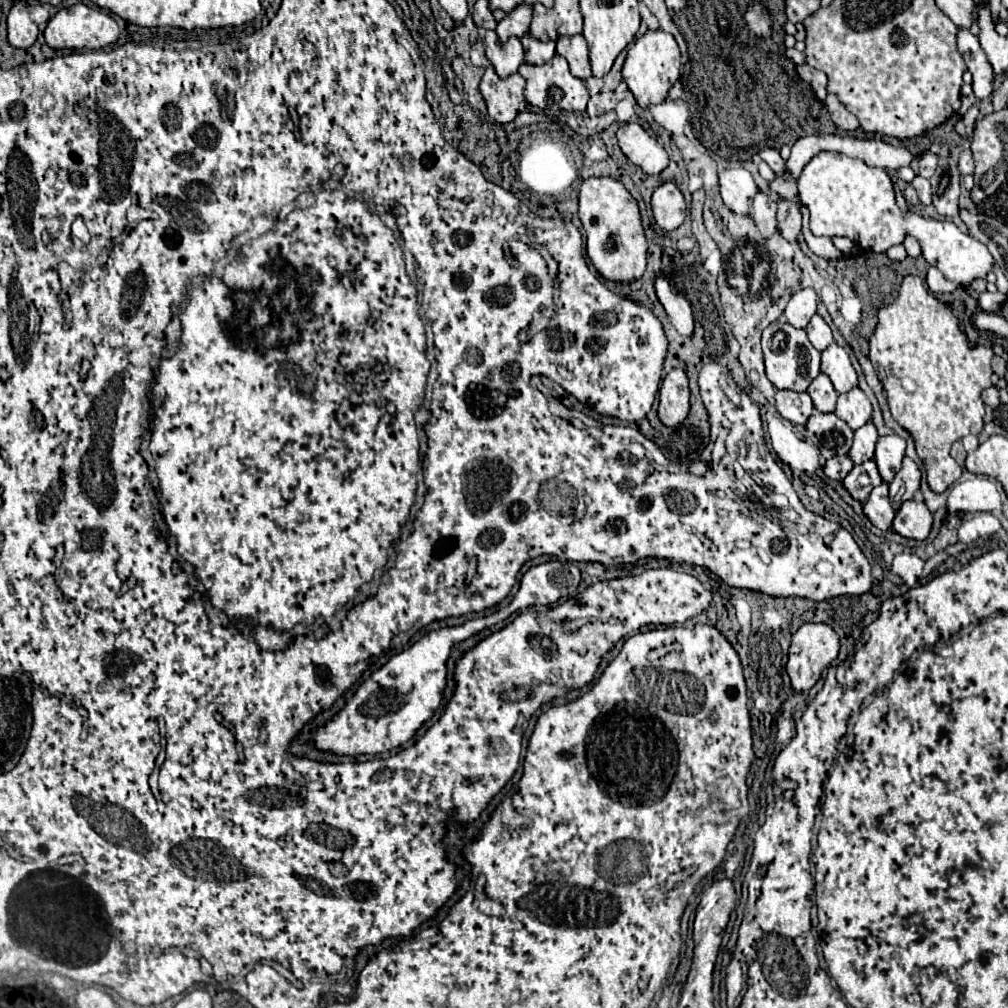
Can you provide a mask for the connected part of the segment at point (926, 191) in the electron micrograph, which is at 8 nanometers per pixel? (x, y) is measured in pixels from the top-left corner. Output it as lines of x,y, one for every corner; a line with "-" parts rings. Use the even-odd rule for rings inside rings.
916,176
914,182
912,182
912,186
918,190
920,202
924,206
930,206
932,204
932,186
930,186
930,182
926,178
922,178
922,176

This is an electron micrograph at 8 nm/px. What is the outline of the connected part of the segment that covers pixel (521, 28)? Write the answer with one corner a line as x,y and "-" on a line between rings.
520,4
502,22
498,22
496,34
502,42
506,42
510,36
522,38
528,32
530,22
532,22
532,6
530,4

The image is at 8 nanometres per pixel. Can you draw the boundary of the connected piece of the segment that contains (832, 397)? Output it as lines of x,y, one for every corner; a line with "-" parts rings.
820,374
820,376
810,384
808,394
810,394
810,398
812,398
816,410
820,410
820,412
834,412
838,392
832,388
832,382
828,380
828,376

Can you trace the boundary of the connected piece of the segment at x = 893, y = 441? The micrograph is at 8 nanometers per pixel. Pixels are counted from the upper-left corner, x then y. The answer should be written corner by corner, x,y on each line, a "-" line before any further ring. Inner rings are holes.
888,434
888,436
878,438
874,460
884,482
890,482
894,474
900,470
904,450
906,450
906,440
898,434

